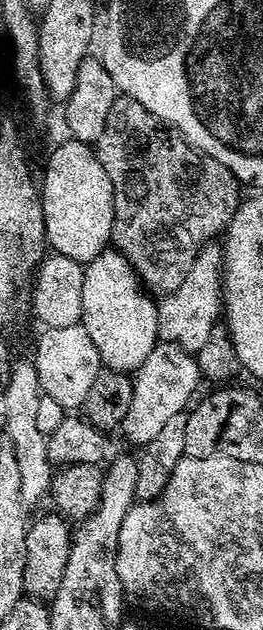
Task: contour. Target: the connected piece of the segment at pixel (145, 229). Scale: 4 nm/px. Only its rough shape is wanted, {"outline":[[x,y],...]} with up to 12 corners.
{"outline":[[118,96],[95,144],[112,245],[175,292],[242,183]]}

